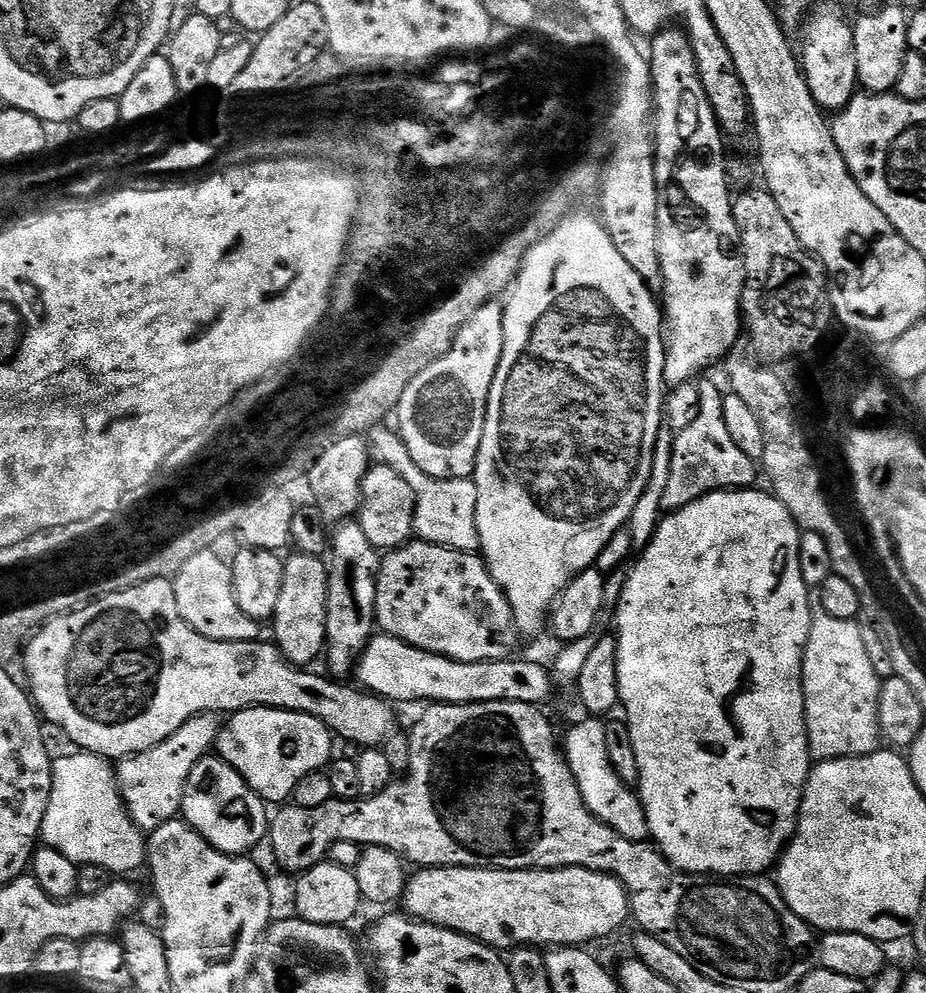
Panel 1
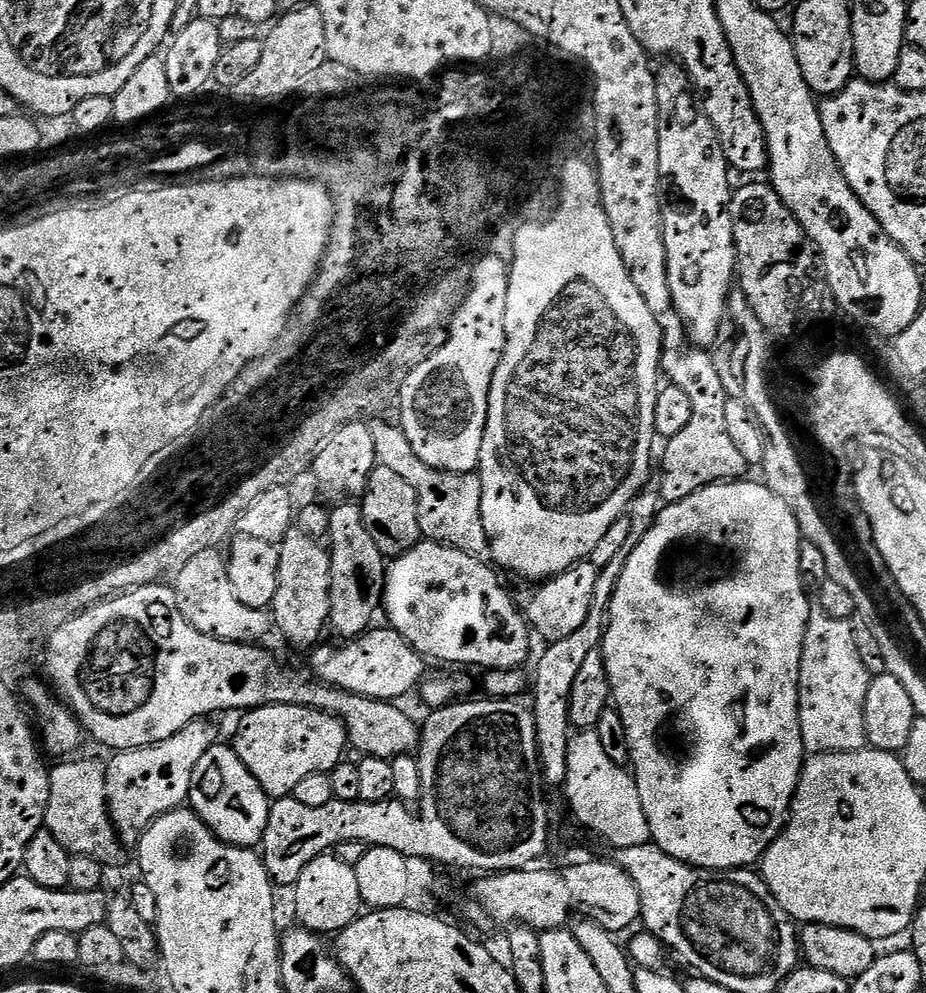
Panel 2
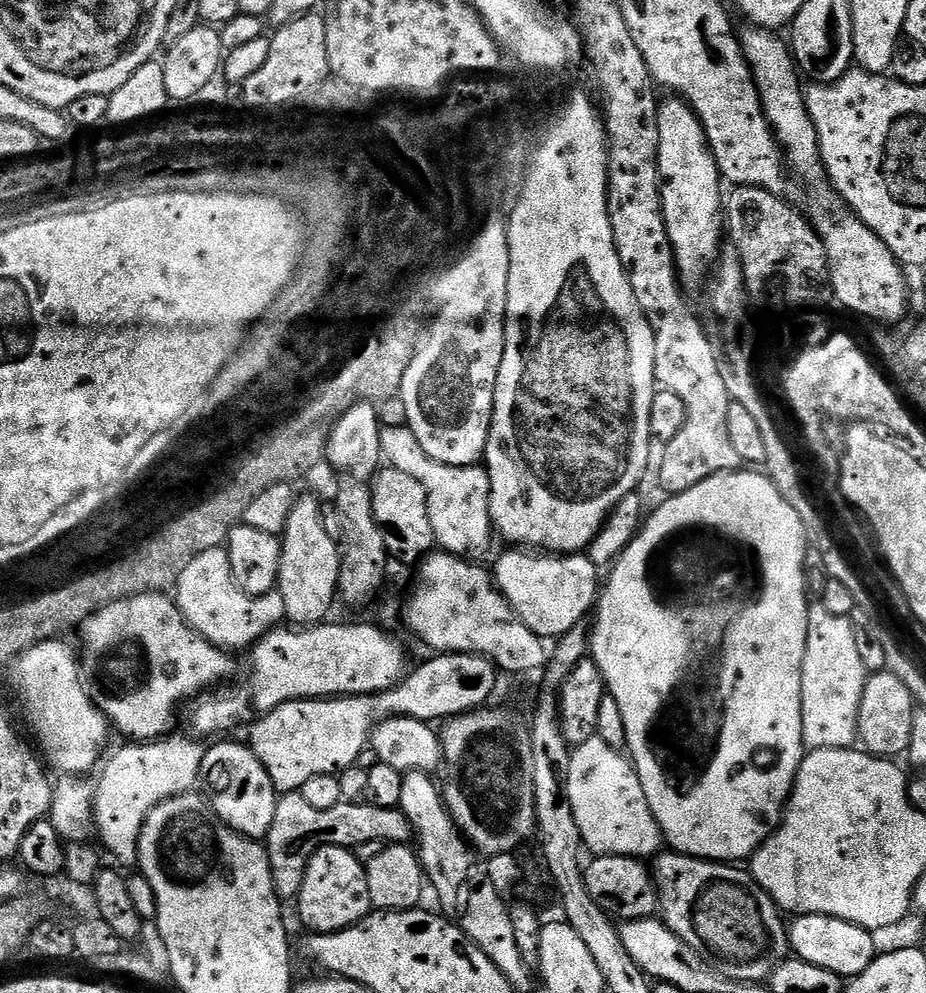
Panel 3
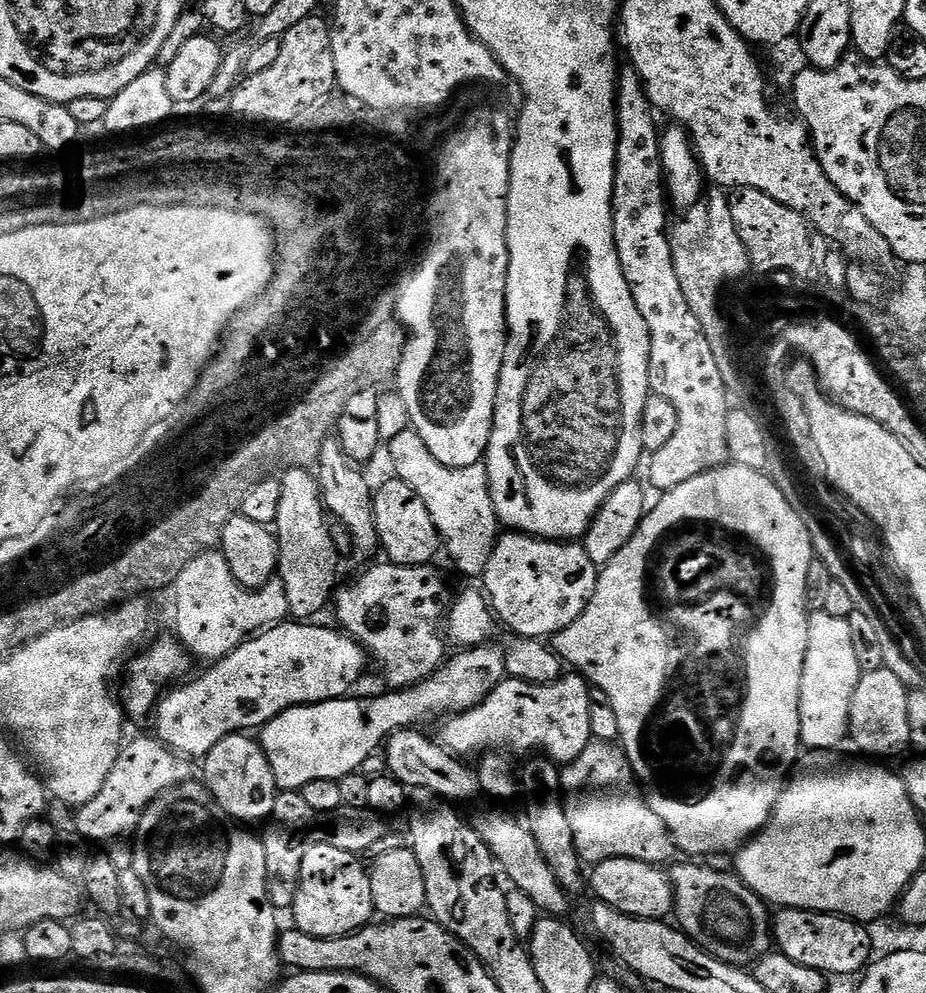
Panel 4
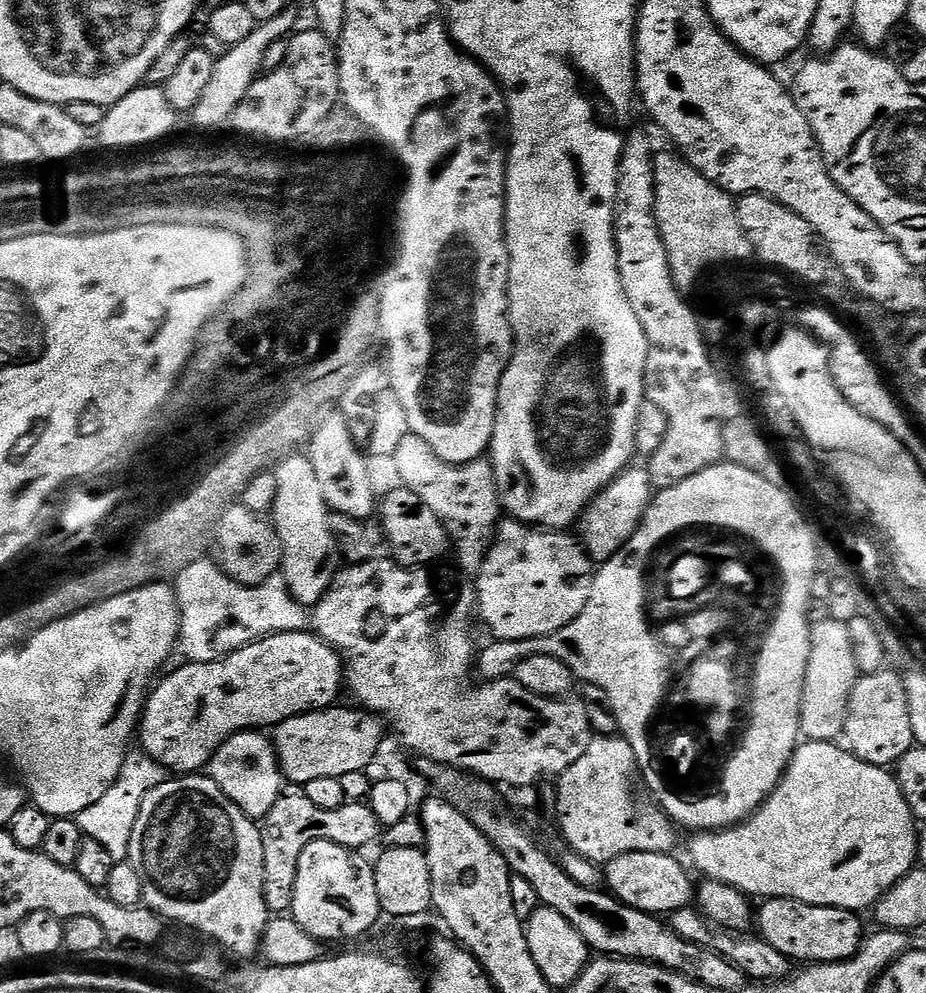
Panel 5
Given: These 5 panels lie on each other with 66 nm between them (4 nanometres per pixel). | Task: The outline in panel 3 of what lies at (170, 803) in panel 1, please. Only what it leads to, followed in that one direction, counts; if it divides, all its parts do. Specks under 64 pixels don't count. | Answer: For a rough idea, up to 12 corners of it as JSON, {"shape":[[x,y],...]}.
{"shape":[[192,736],[126,744],[95,783],[93,825],[121,869],[153,809],[199,783]]}

